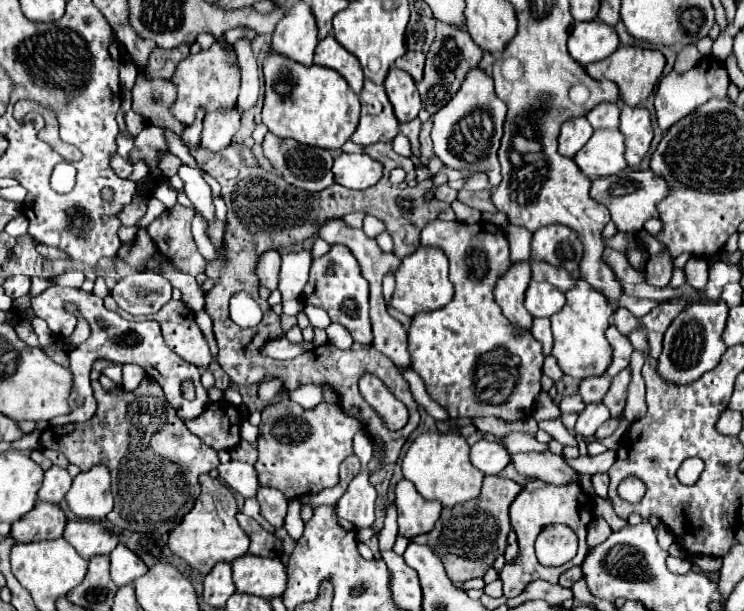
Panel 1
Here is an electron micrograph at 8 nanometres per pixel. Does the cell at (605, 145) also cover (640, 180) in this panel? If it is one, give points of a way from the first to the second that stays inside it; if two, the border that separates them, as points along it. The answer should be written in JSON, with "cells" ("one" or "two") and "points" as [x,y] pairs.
{"cells":"two","points":[[591,180],[597,179],[598,177],[609,177],[610,175],[615,175],[616,173],[619,173],[620,171],[627,169],[629,166]]}

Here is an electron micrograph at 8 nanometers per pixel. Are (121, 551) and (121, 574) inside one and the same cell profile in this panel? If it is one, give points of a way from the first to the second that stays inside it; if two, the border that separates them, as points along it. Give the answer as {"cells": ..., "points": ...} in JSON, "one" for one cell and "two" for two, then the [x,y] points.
{"cells":"one","points":[[120,563]]}

